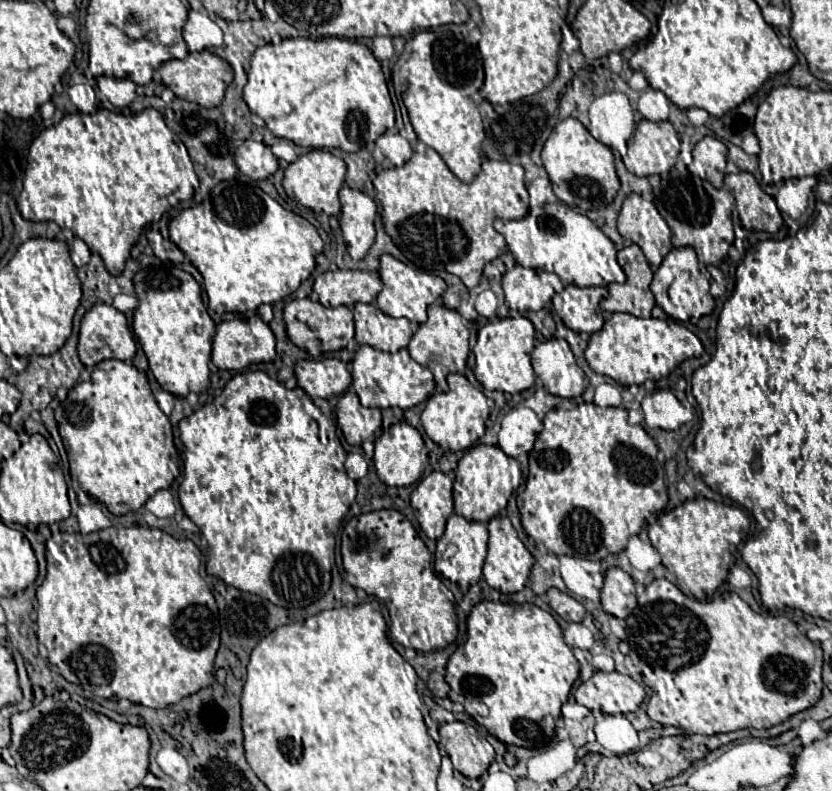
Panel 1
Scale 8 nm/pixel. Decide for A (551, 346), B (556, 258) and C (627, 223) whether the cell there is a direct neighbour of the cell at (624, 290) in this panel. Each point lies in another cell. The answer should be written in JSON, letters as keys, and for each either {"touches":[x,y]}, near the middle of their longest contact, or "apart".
{"A":"apart","B":{"touches":[620,268]},"C":{"touches":[642,252]}}

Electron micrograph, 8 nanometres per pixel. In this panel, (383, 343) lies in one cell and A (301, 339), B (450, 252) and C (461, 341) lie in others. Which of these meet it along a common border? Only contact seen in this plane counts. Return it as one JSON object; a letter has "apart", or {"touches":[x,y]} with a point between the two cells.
{"A":{"touches":[354,322]},"B":"apart","C":{"touches":[412,335]}}

